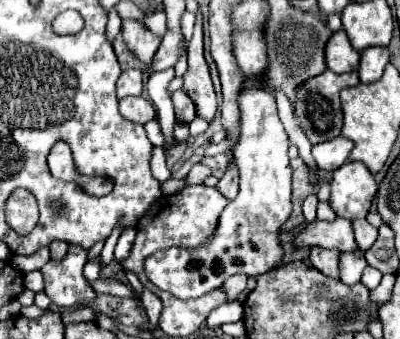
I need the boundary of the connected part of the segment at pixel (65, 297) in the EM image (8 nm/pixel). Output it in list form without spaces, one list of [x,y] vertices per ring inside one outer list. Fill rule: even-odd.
[[[69,245],[69,253],[63,261],[48,261],[41,267],[45,293],[59,307],[85,305],[95,299],[95,291],[83,277],[83,265],[87,263],[87,251],[77,245]]]

